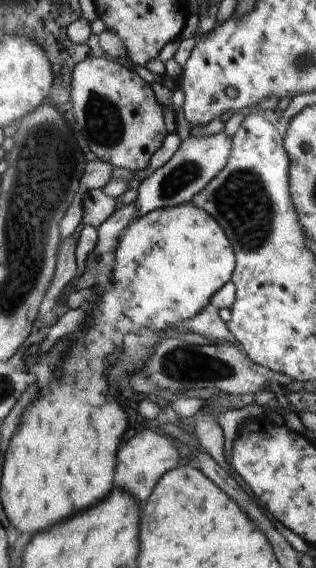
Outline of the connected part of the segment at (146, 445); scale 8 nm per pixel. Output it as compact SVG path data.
M147 429L137 433L117 451L117 469L115 469L115 479L113 479L115 481L114 487L123 489L129 495L137 497L137 501L141 501L143 505L163 474L184 462L179 453L178 443L172 444L169 437L166 438L157 431Z

